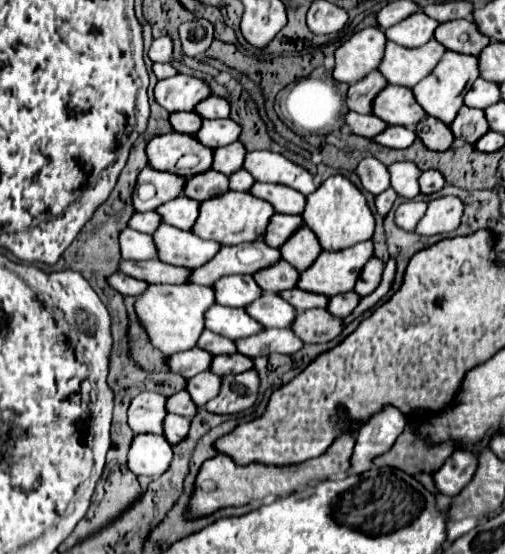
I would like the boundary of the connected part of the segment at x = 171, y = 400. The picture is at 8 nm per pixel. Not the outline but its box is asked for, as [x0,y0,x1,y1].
[167,390,197,418]

